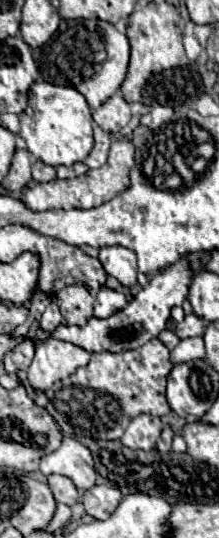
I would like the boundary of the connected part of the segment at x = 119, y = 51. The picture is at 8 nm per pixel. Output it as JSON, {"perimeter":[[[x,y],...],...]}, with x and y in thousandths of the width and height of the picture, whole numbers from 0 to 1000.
{"perimeter":[[[461,35],[279,39],[260,61],[160,95],[160,113],[187,139],[224,154],[342,162],[388,177],[406,199],[443,203],[507,177],[525,177],[571,151],[589,125],[589,76],[525,54],[525,46]]]}

